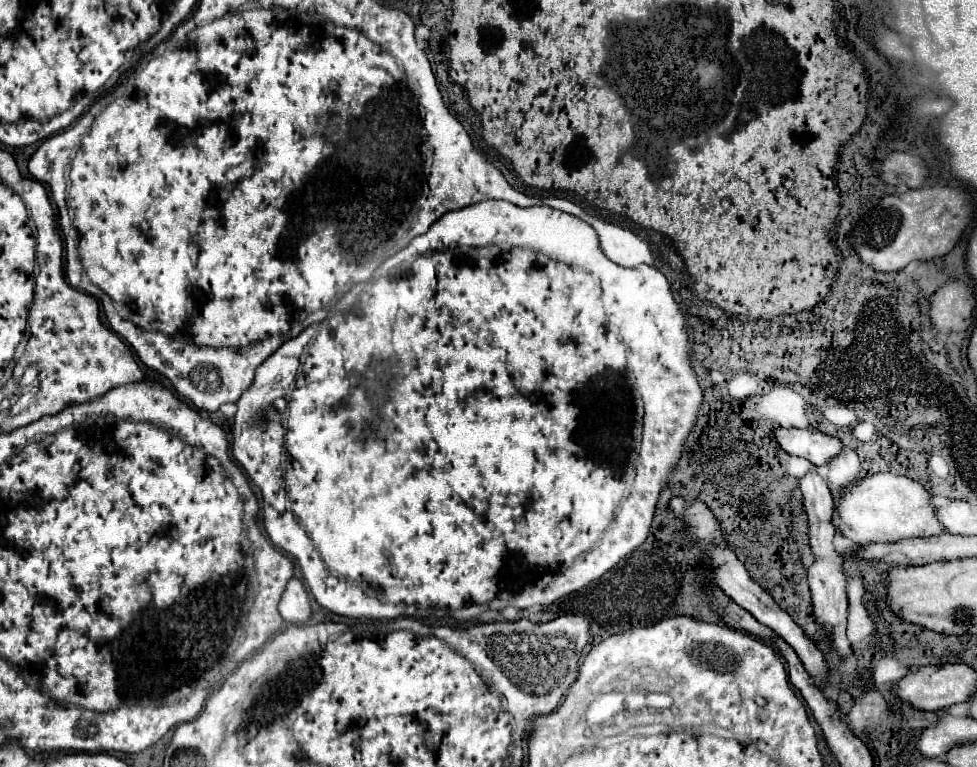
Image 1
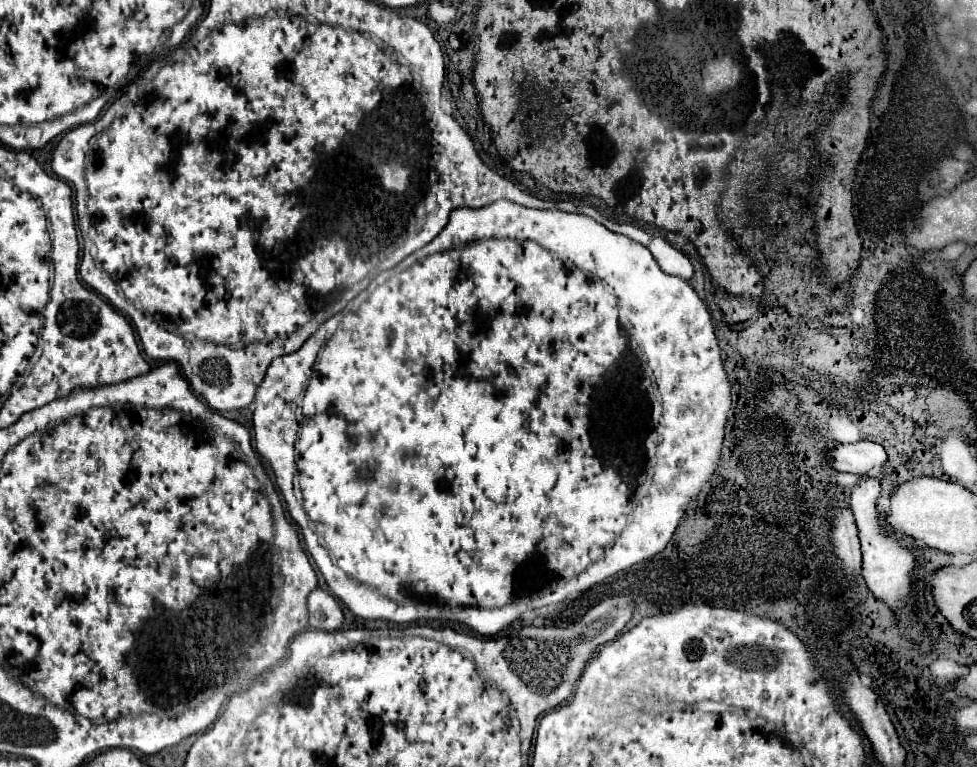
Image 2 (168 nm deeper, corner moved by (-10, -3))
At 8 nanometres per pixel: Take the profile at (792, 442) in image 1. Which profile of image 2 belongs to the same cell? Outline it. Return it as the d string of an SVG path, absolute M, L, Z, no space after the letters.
M857 441L851 445L835 445L835 449L827 451L829 463L847 473L867 475L873 469L881 469L887 463L887 453L879 443L873 441Z

